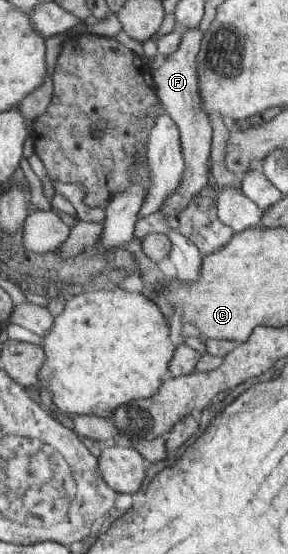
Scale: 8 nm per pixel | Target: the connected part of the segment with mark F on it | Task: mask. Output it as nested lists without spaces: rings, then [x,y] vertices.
[[[188,28],[182,31],[182,43],[179,48],[166,56],[164,65],[153,69],[153,78],[157,83],[157,94],[167,114],[176,122],[180,129],[181,148],[184,156],[184,173],[179,188],[168,196],[161,207],[164,214],[179,214],[193,201],[209,182],[209,152],[211,152],[211,126],[204,111],[204,102],[200,94],[200,76],[198,60],[202,48],[203,34],[199,28]]]

